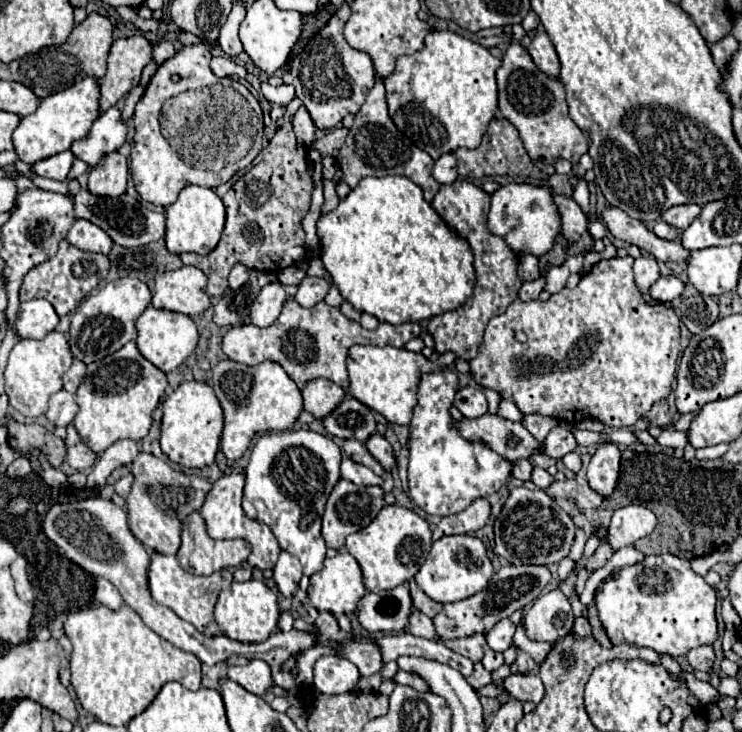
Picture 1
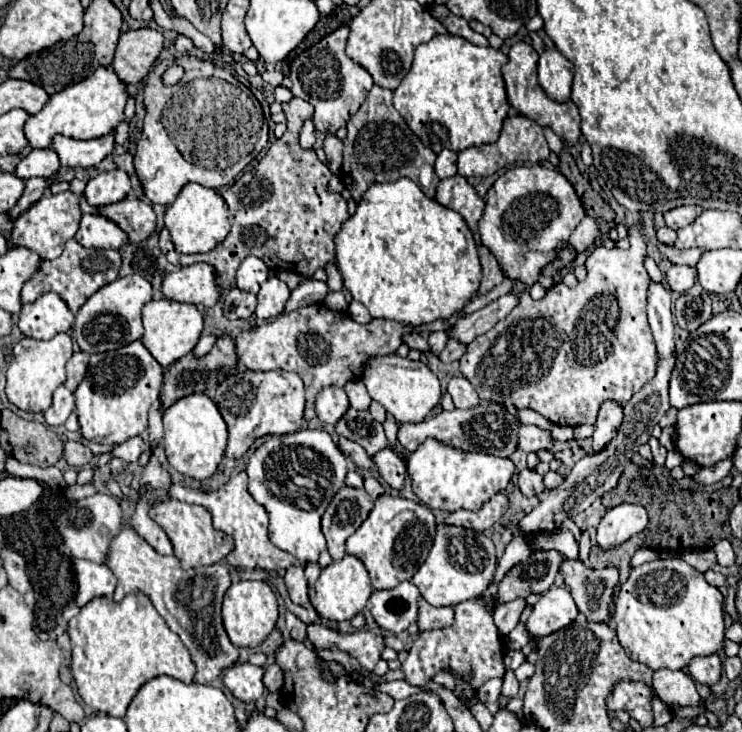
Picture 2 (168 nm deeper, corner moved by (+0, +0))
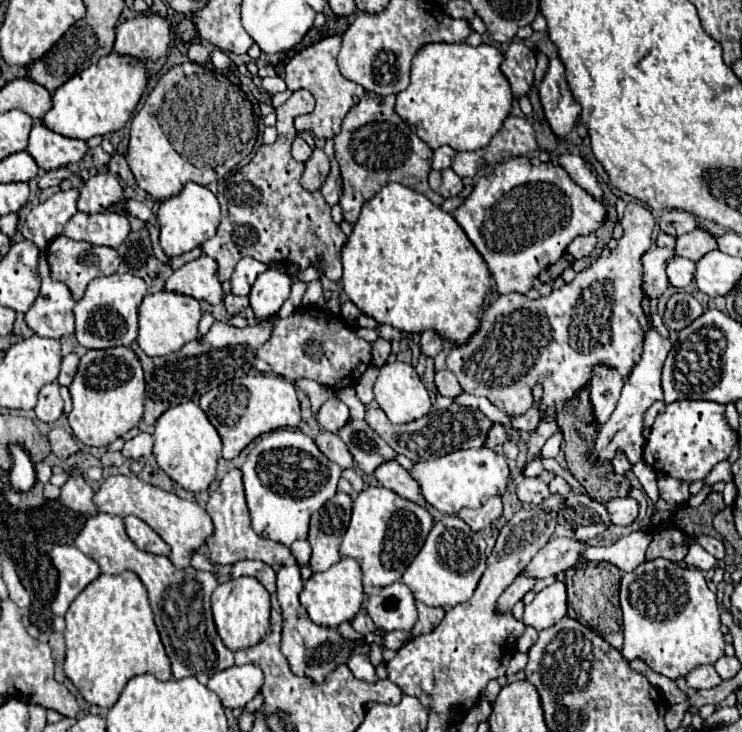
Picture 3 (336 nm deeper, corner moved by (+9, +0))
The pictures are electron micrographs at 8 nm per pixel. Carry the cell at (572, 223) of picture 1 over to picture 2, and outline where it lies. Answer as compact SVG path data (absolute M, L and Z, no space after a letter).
M585 216L579 222L579 226L573 230L573 234L569 238L569 246L573 246L577 252L583 252L583 250L587 250L595 242L597 236L599 236L599 228L597 228L595 220Z

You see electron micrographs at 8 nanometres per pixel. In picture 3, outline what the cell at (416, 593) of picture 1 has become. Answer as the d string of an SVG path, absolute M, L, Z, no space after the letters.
M422 602L416 604L418 606L418 622L412 628L412 636L420 636L420 634L428 634L432 632L444 618L444 608L430 608Z

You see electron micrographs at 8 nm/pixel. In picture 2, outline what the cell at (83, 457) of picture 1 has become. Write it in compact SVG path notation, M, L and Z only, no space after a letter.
M65 442L65 460L69 466L83 468L93 460L93 452L85 448L81 442Z

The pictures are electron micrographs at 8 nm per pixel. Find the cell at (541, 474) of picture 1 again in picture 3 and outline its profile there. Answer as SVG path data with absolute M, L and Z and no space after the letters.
M556 476L550 484L550 492L552 494L560 494L564 498L564 508L570 516L572 522L576 524L608 524L608 510L602 502L592 500L588 494L580 494L576 492L564 478Z

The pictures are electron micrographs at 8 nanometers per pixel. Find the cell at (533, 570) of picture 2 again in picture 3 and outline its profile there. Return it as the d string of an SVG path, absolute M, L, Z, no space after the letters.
M574 538L548 540L546 546L542 546L542 550L526 566L524 572L532 574L534 578L548 578L552 574L560 574L582 562L584 548L586 544Z

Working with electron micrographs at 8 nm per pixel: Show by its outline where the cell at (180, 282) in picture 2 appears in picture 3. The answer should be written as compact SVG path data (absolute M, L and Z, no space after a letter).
M200 256L174 270L174 274L166 280L166 290L206 300L212 306L220 304L224 296L218 280L218 264L210 256Z

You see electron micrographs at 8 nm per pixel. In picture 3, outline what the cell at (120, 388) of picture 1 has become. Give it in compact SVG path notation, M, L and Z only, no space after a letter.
M118 346L118 348L106 348L106 350L88 350L80 358L78 372L70 384L70 394L72 394L72 412L68 414L70 428L74 436L84 442L86 446L108 446L116 438L124 436L128 430L138 426L142 414L144 414L144 372L142 366L136 358L136 354L128 346Z

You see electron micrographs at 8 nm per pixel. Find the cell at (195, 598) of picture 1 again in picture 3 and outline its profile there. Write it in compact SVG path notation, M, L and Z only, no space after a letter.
M98 512L84 522L74 538L74 546L90 556L104 574L120 574L124 568L140 576L140 580L148 588L156 626L172 664L172 676L176 680L194 676L202 684L206 684L206 680L216 672L222 672L234 664L234 654L218 636L210 610L210 594L218 586L212 572L198 572L194 568L178 570L166 556L138 550L124 530L124 520L106 512Z

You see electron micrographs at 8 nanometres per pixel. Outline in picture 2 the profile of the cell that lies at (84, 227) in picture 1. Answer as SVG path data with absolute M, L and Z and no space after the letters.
M83 214L75 240L85 248L119 250L123 244L127 244L125 232L119 226L115 226L107 218L95 216L95 214Z

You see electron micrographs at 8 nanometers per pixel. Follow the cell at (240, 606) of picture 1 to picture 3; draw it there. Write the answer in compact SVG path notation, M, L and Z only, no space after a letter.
M252 576L232 578L212 592L212 616L222 642L232 650L244 650L262 640L270 628L270 594Z

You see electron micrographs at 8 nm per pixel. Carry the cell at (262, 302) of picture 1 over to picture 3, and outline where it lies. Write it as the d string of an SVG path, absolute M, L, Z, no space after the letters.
M280 270L262 272L250 292L250 308L258 318L274 316L290 296L290 276Z

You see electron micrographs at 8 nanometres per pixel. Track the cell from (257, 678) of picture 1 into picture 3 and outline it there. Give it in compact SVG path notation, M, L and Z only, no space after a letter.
M254 664L232 666L214 674L208 680L208 688L218 694L224 708L242 710L262 688L264 676L262 670Z

